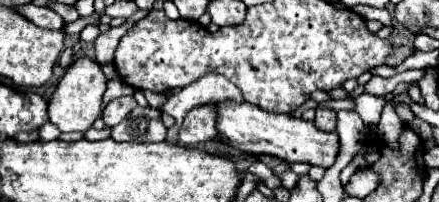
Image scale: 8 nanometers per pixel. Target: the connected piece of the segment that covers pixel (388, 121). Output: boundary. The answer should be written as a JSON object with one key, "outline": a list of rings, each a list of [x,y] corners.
{"outline":[[[385,101],[385,107],[383,107],[383,113],[381,113],[381,129],[379,129],[379,137],[381,139],[389,139],[391,141],[391,145],[395,147],[397,143],[397,133],[401,131],[401,127],[403,127],[405,123],[397,117],[397,113],[395,113],[395,109],[393,109],[393,105],[391,105],[391,101]]]}

